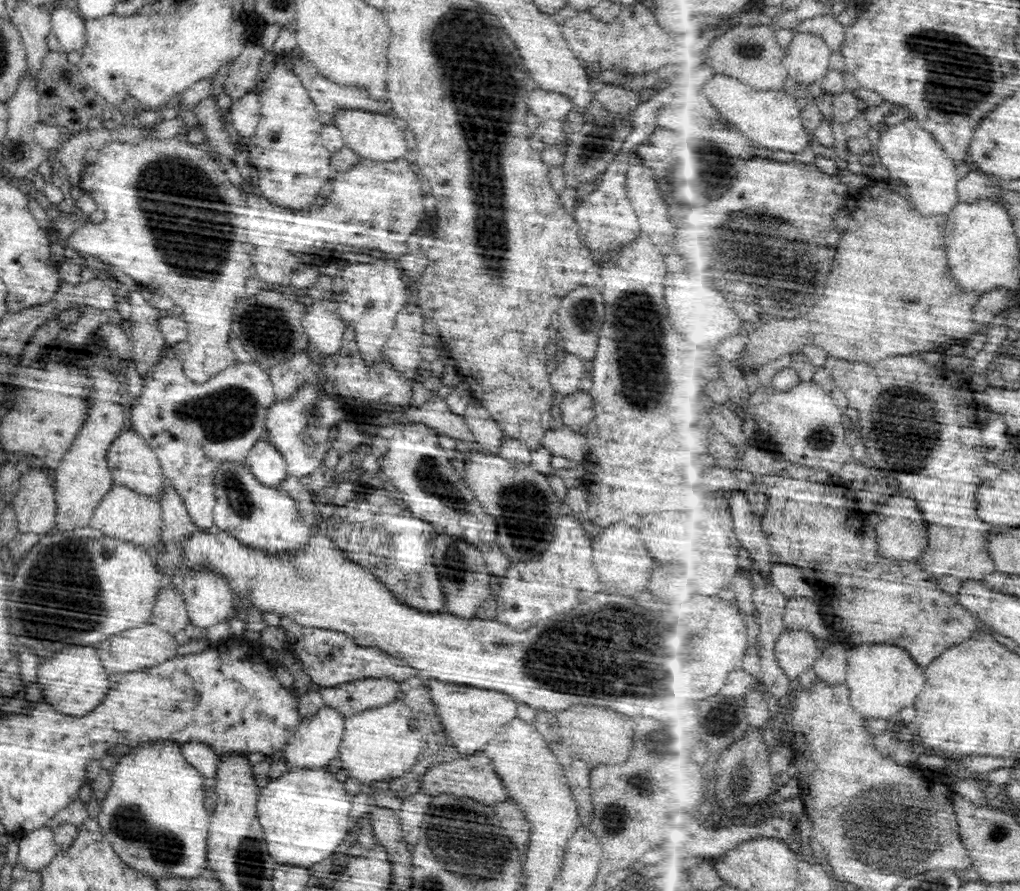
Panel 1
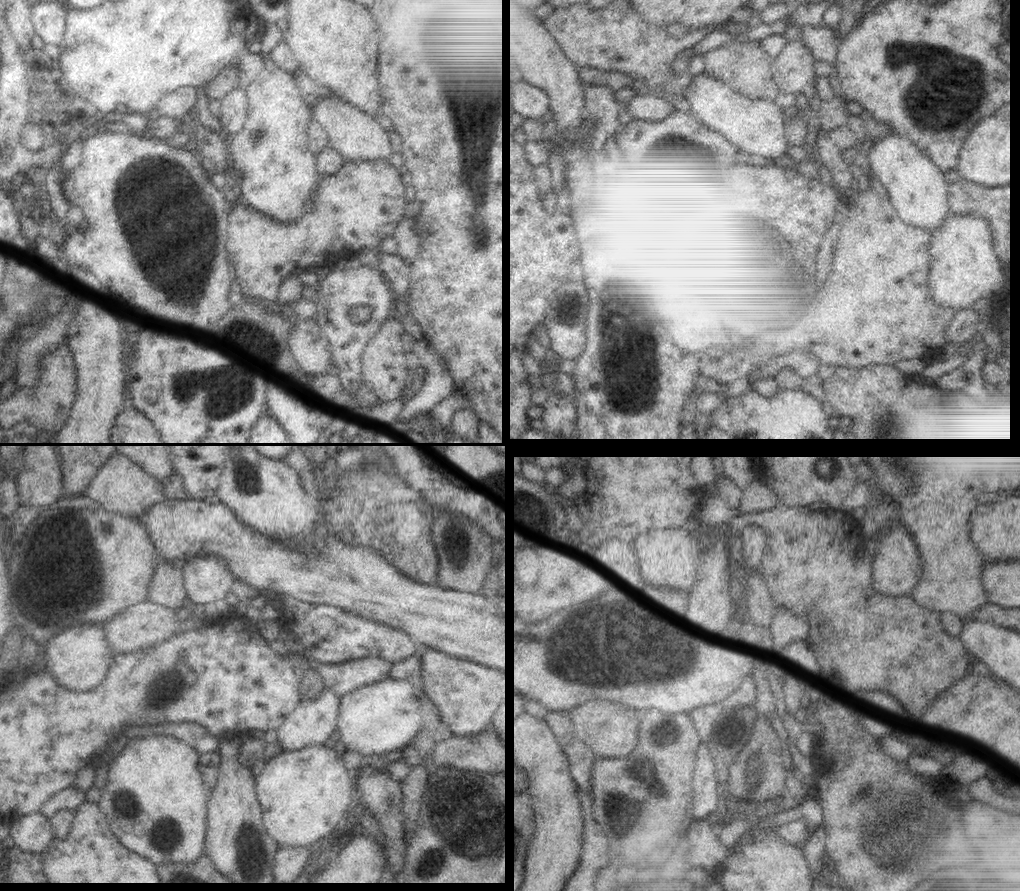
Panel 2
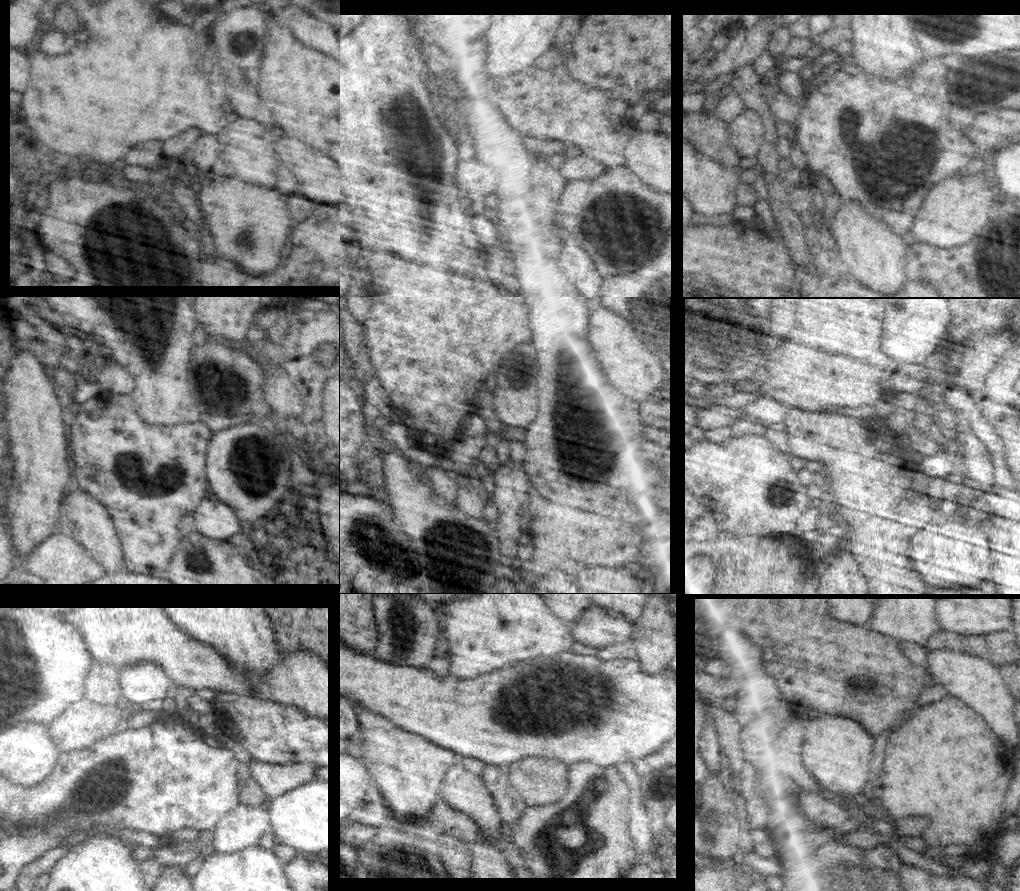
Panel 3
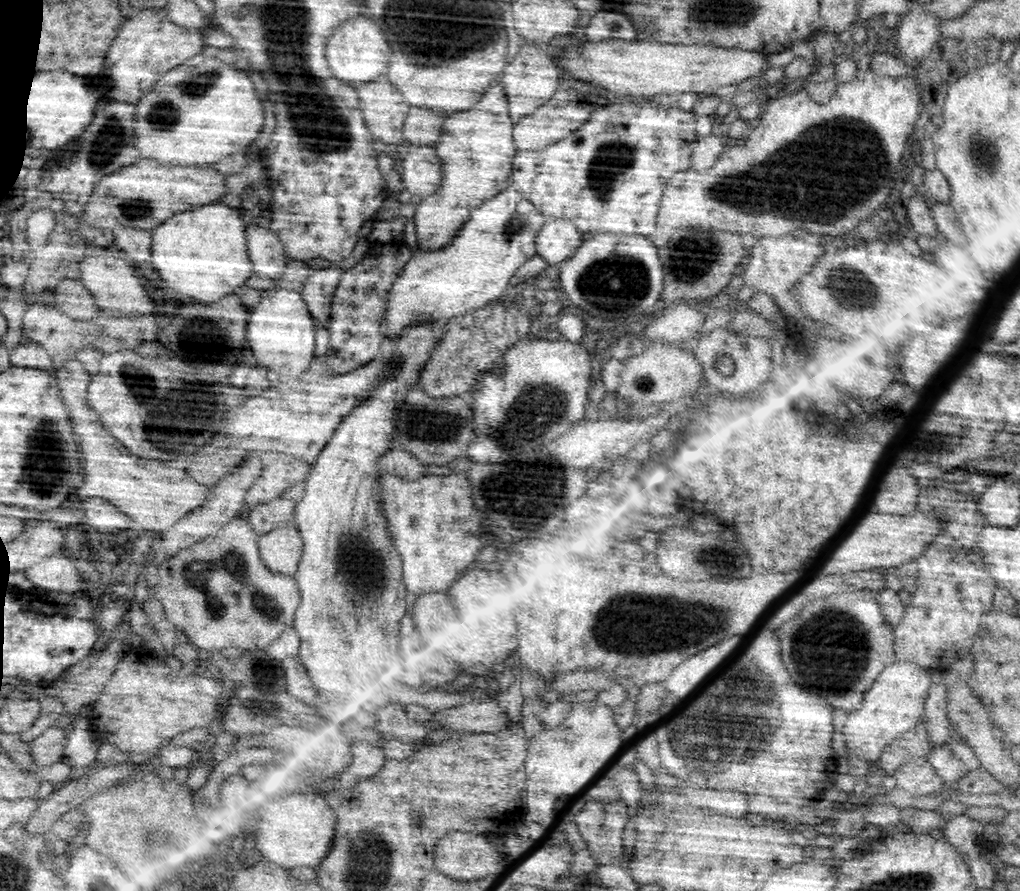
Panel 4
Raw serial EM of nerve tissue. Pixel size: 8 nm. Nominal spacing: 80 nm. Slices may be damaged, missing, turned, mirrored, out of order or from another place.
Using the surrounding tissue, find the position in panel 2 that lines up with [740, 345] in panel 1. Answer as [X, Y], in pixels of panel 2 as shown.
[727, 351]

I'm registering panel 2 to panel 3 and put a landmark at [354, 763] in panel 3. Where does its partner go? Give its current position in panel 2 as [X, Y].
[409, 693]

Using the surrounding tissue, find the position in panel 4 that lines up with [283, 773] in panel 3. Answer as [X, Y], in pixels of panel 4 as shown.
[329, 306]

